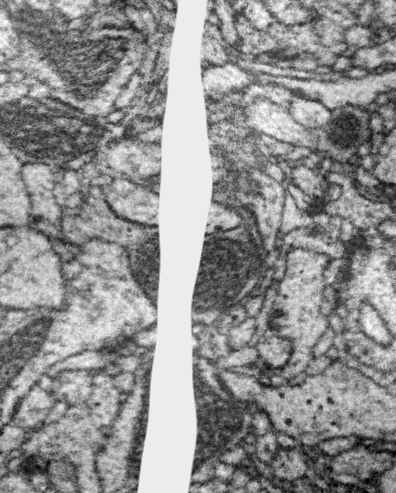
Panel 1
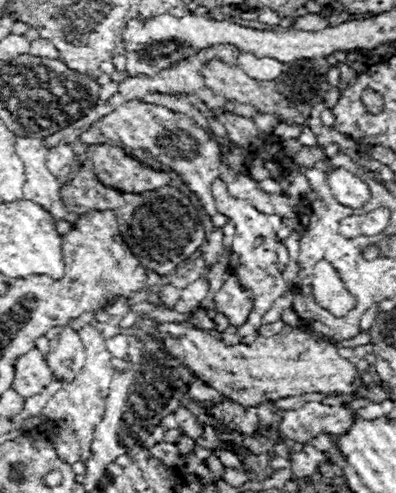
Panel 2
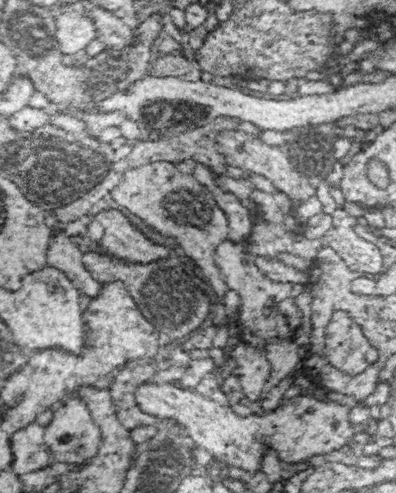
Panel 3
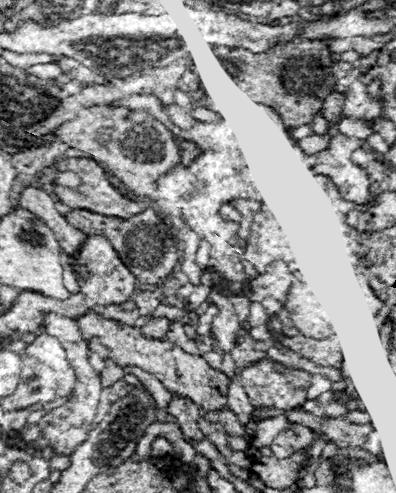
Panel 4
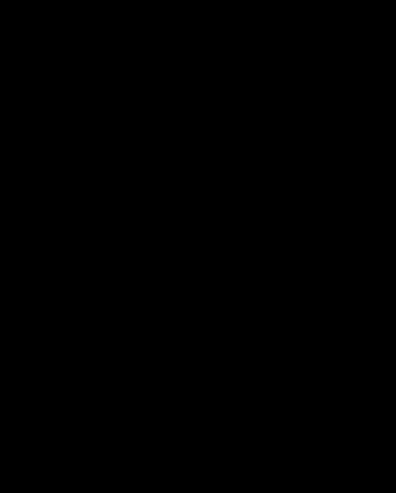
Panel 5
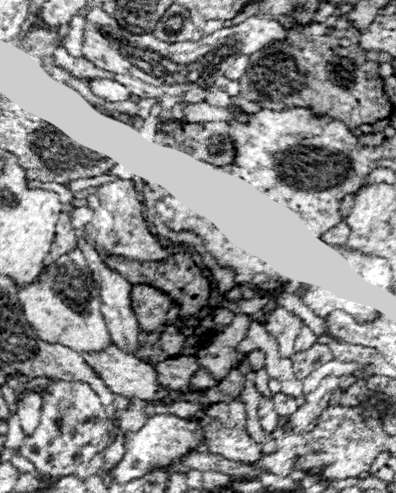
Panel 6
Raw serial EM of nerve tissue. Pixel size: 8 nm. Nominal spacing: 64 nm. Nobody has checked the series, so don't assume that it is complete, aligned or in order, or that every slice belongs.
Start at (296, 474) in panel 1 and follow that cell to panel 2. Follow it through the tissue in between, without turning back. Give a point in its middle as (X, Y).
(242, 419)

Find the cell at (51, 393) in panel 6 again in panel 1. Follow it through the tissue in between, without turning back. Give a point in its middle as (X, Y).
(72, 386)

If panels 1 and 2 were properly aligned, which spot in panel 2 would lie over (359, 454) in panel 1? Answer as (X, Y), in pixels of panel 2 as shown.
(308, 412)

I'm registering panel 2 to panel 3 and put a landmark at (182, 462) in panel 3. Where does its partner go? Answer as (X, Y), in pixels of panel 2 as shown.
(165, 395)

